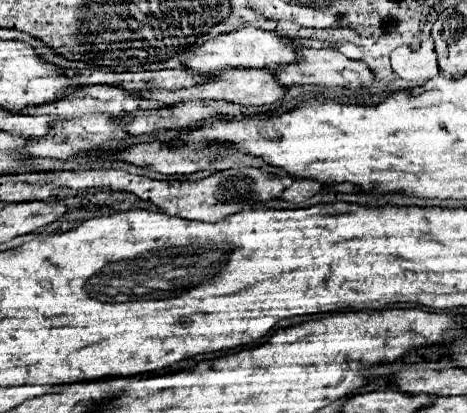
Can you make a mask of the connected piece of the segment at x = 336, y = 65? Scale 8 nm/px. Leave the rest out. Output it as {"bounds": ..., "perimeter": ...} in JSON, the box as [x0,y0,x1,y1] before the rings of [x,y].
{"bounds":[277,45,377,89],"perimeter":[[[303,45],[299,49],[299,61],[291,63],[291,65],[281,65],[277,67],[277,77],[285,87],[295,85],[321,85],[321,87],[345,87],[345,89],[363,89],[363,87],[371,87],[377,83],[377,75],[363,63],[363,61],[355,61],[355,59],[347,59],[345,55],[341,55],[337,49],[333,47],[309,47]]]}

